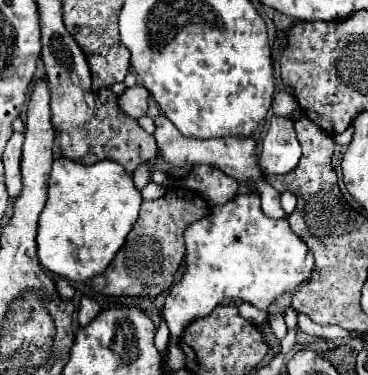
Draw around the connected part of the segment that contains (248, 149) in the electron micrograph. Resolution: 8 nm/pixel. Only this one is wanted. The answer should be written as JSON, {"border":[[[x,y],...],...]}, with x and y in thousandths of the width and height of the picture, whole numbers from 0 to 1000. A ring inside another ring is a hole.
{"border":[[[443,304],[421,315],[421,357],[416,357],[421,379],[427,379],[427,411],[459,432],[470,448],[519,448],[519,443],[541,443],[541,437],[568,437],[584,443],[595,453],[606,453],[617,469],[633,469],[639,480],[688,480],[698,491],[698,512],[709,517],[709,549],[715,565],[731,581],[774,581],[780,571],[769,565],[764,544],[758,544],[758,512],[731,496],[709,464],[709,453],[698,448],[698,416],[693,416],[693,379],[682,368],[666,363],[639,363],[639,368],[584,368],[584,373],[530,373],[530,368],[503,368],[481,352],[481,341],[465,331],[459,315],[448,315]]]}

